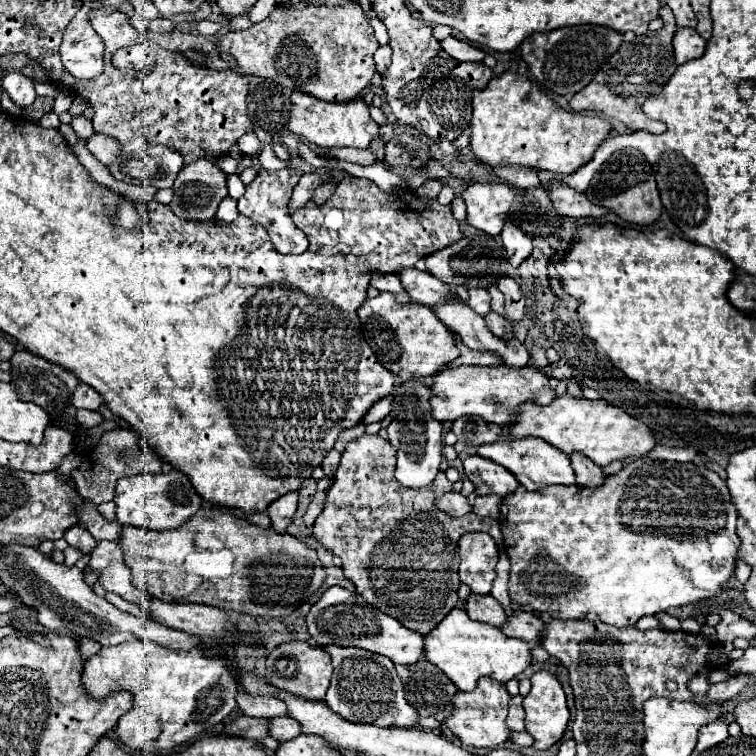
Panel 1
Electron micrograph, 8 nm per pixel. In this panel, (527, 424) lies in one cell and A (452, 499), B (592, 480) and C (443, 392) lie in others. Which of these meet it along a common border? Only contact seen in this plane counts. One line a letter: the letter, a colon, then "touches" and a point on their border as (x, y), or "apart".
A: apart
B: touches (586, 457)
C: touches (523, 405)

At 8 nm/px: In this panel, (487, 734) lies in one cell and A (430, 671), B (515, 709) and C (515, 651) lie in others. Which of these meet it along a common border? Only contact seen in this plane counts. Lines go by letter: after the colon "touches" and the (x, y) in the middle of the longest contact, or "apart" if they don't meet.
A: touches (452, 706)
B: touches (507, 714)
C: touches (478, 681)

